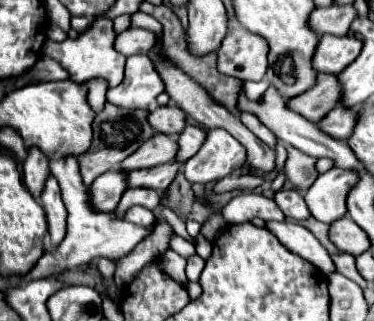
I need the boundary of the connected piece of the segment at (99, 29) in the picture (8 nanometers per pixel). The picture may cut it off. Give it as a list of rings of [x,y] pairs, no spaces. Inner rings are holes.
[[[99,18],[91,24],[91,28],[87,32],[83,32],[79,38],[71,40],[63,40],[63,42],[53,42],[47,40],[41,48],[41,52],[53,60],[57,60],[69,74],[71,80],[77,84],[83,84],[91,78],[105,78],[109,82],[109,86],[117,86],[123,80],[123,68],[125,68],[125,56],[121,56],[117,50],[113,50],[113,40],[115,40],[115,32],[113,32],[113,22],[109,18]]]

